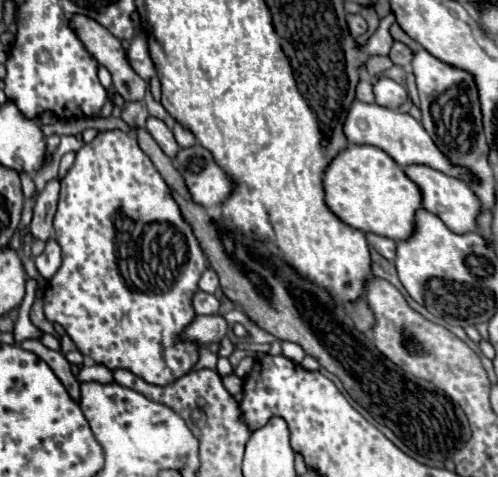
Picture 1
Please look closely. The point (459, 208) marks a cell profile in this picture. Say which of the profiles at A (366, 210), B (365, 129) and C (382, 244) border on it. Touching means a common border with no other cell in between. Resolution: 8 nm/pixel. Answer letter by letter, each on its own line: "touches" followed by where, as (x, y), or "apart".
A: touches (415, 184)
B: touches (437, 170)
C: apart

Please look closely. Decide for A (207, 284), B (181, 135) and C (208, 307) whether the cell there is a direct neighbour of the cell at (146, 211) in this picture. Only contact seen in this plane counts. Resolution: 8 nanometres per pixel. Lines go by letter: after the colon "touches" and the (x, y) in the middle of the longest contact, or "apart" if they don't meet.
A: touches (199, 278)
B: apart
C: touches (192, 303)

